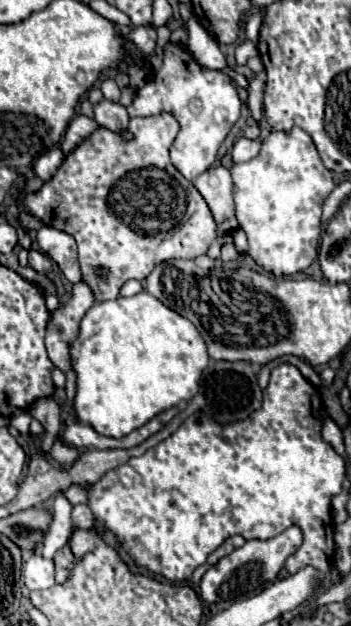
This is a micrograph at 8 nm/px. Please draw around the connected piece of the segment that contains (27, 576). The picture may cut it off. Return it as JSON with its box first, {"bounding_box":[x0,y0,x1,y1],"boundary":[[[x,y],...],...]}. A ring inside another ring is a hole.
{"bounding_box":[22,552,54,590],"boundary":[[[30,552],[24,560],[22,578],[28,590],[44,590],[54,586],[54,560]]]}

